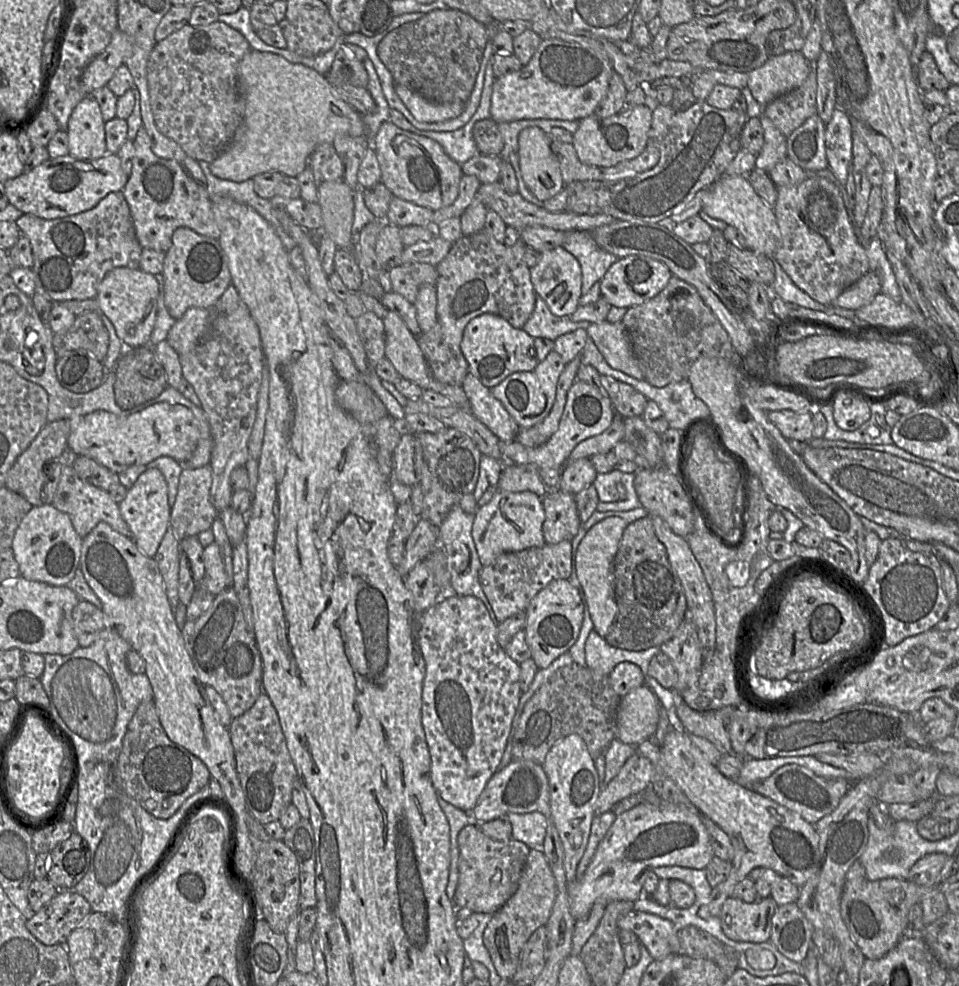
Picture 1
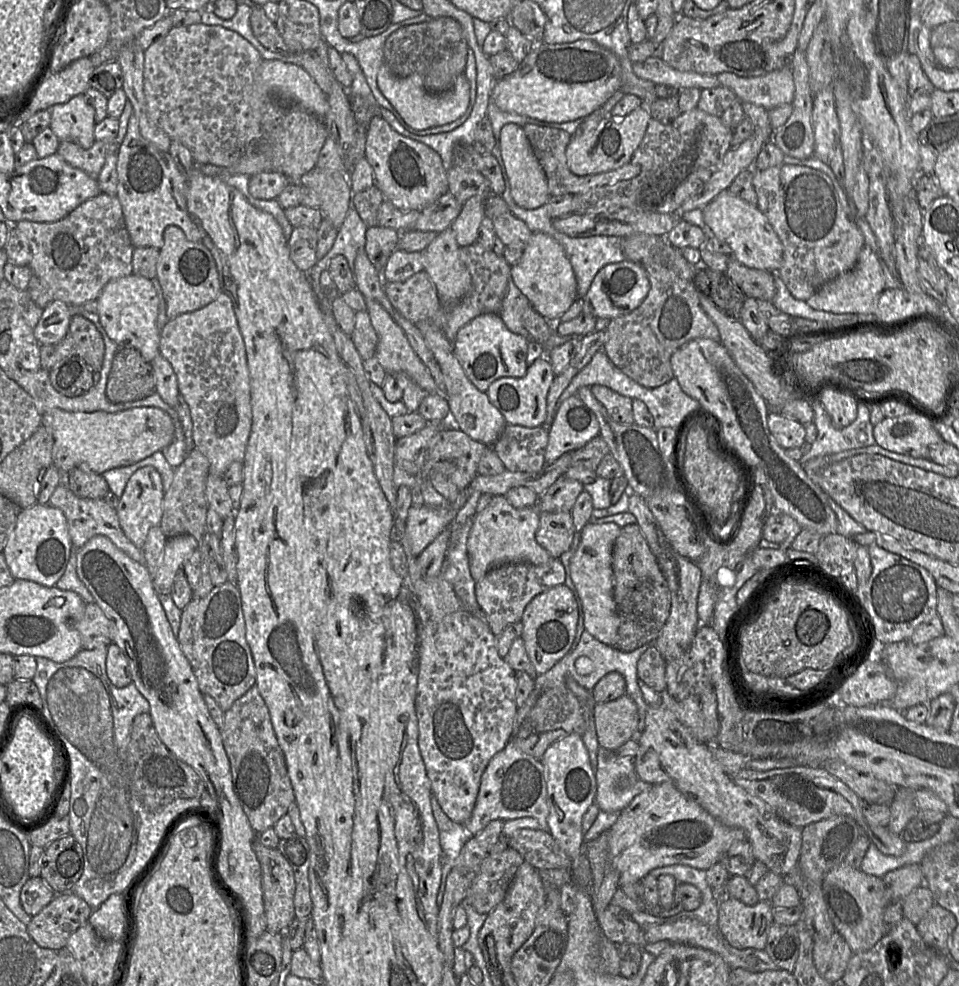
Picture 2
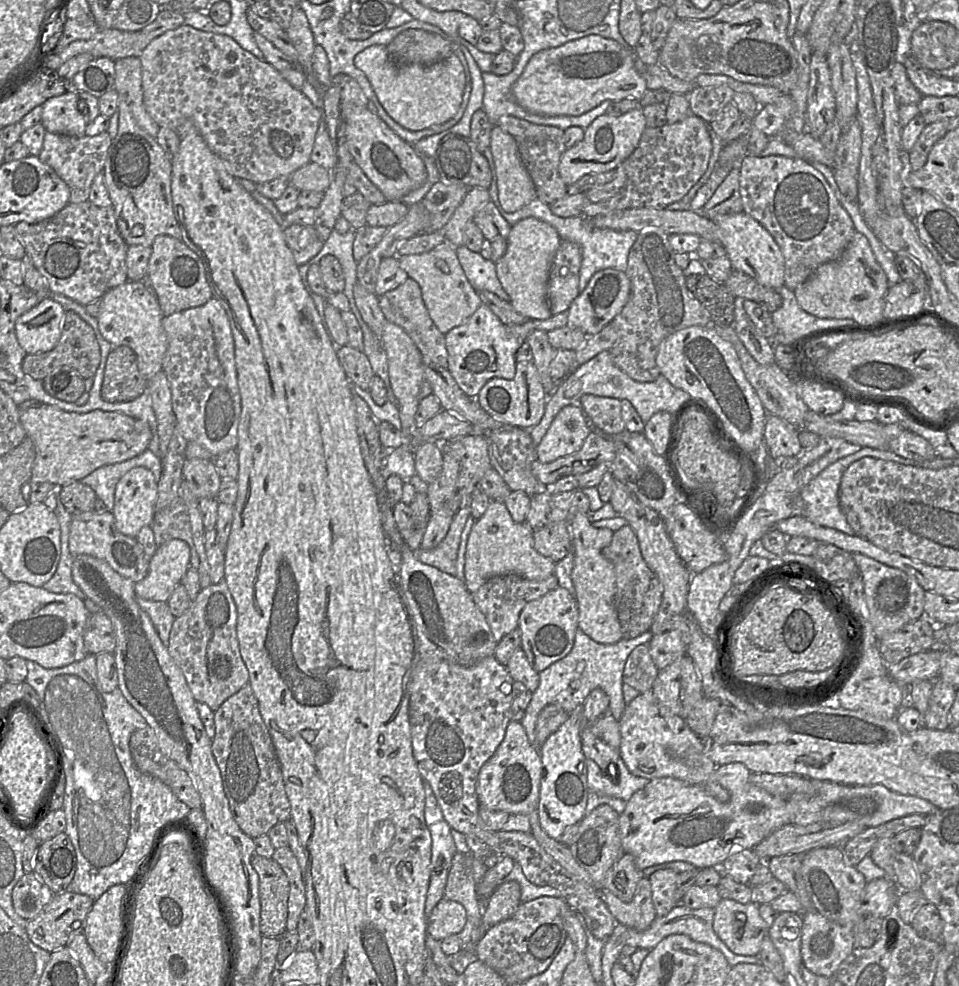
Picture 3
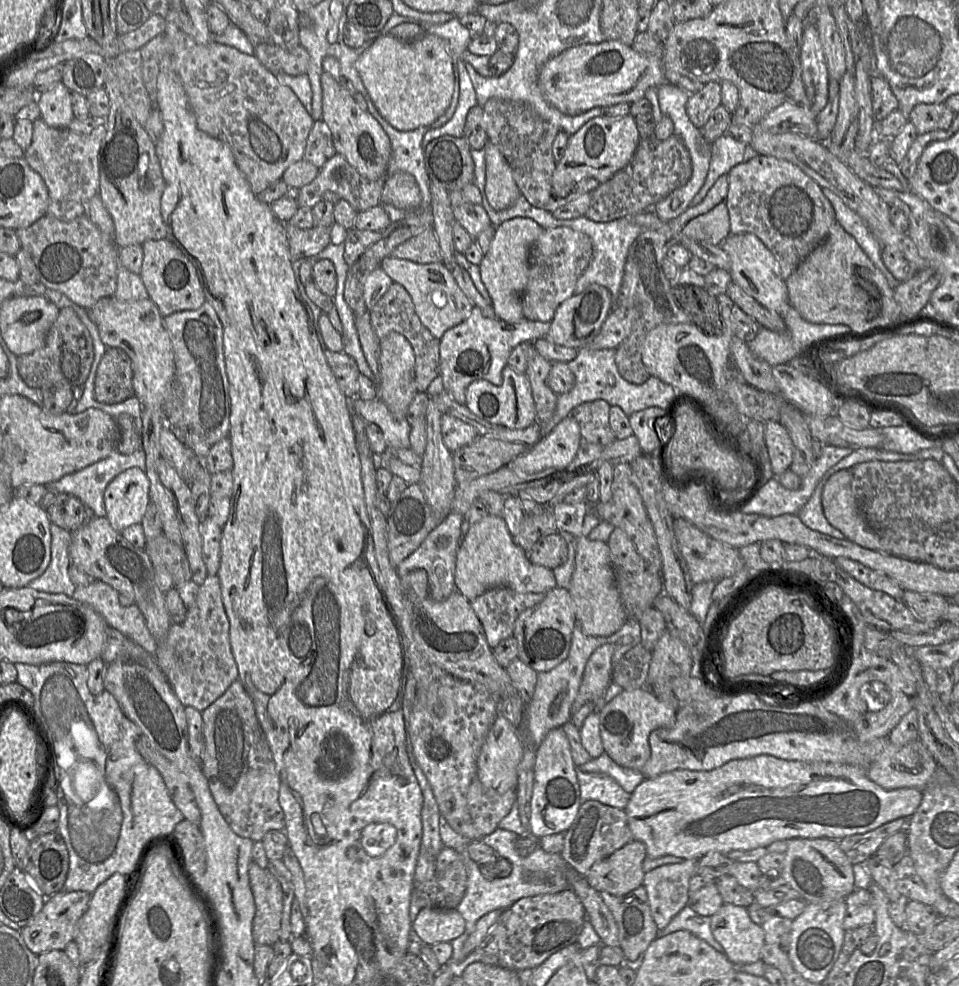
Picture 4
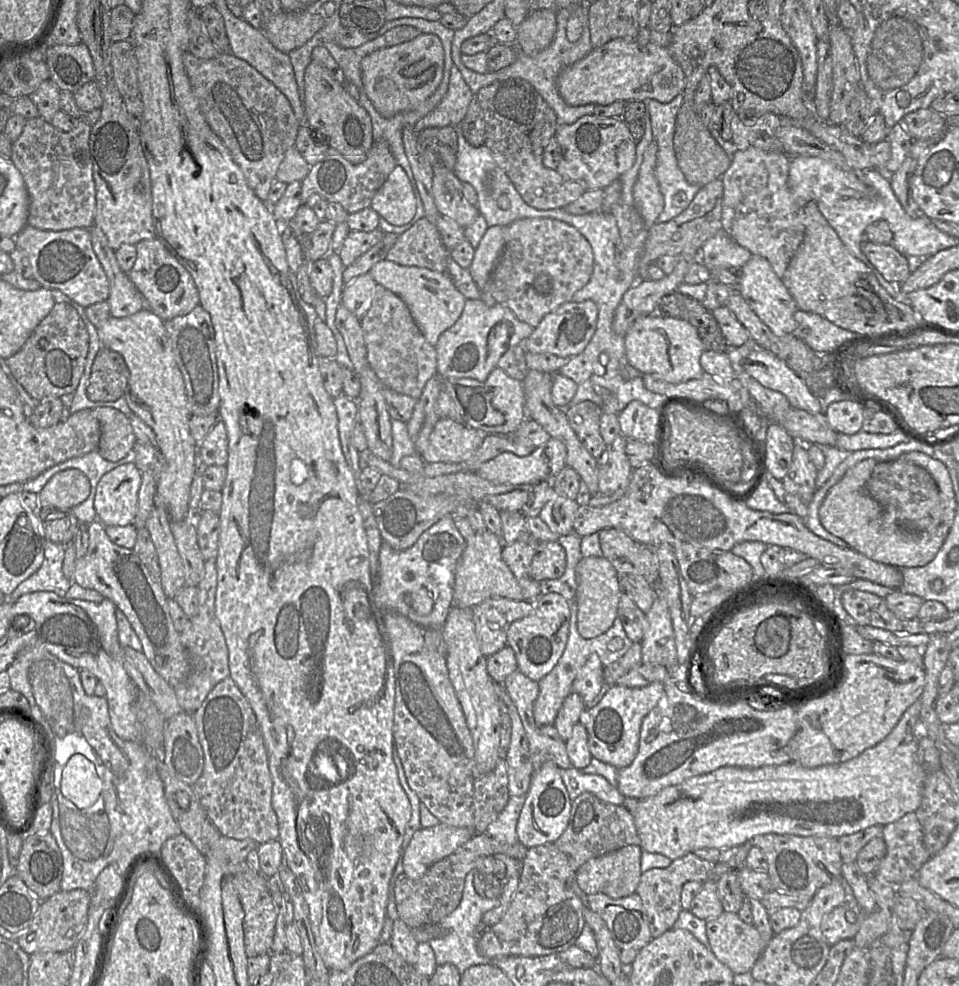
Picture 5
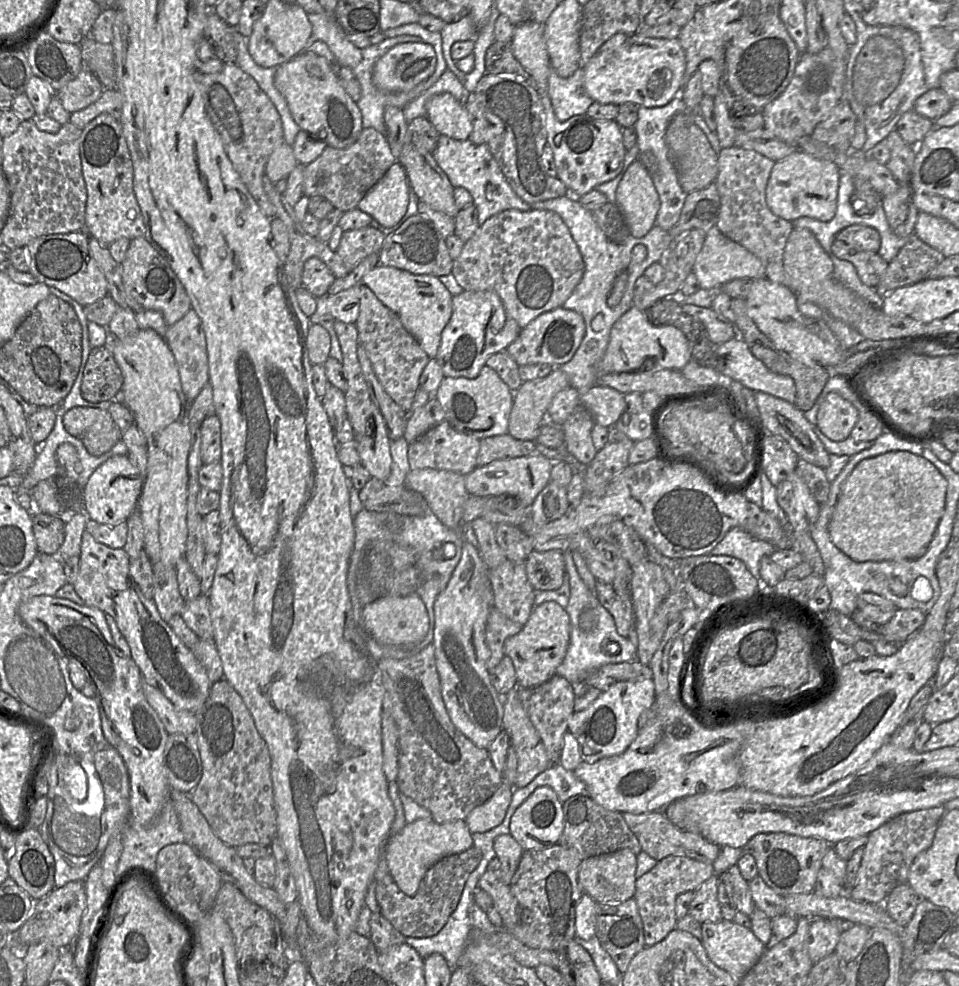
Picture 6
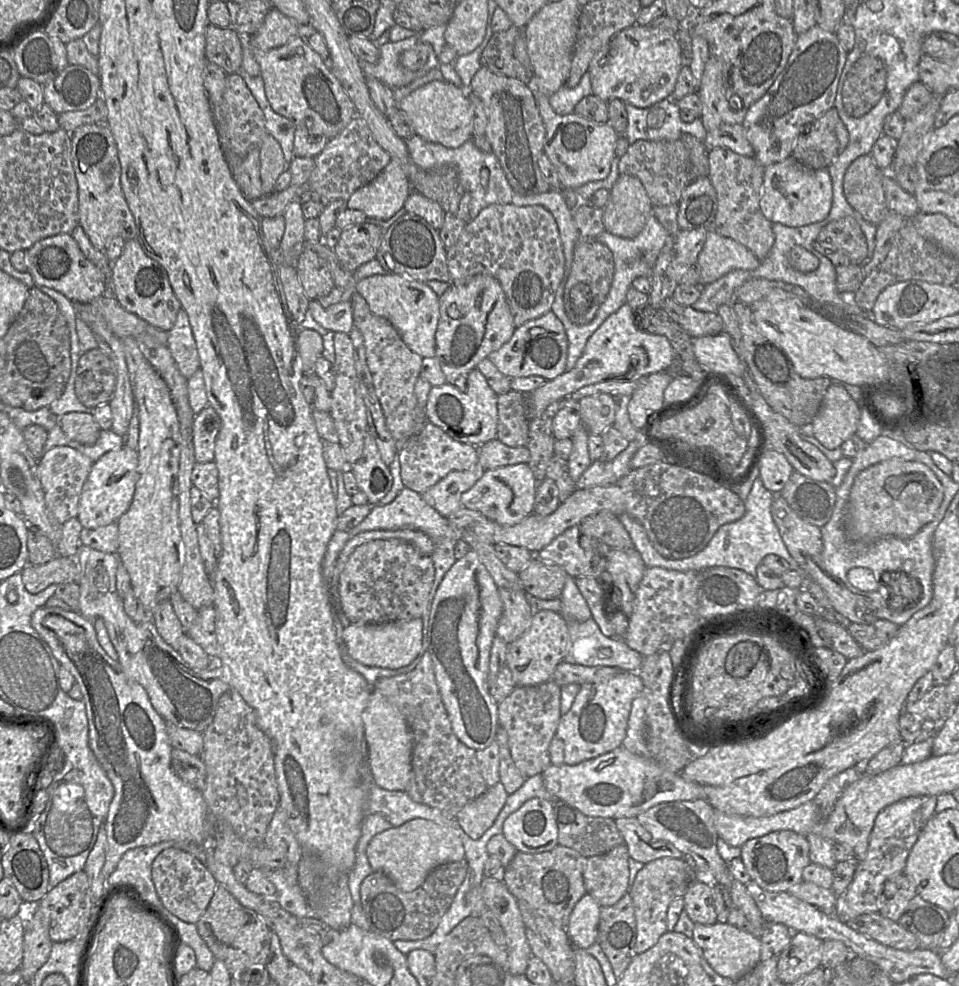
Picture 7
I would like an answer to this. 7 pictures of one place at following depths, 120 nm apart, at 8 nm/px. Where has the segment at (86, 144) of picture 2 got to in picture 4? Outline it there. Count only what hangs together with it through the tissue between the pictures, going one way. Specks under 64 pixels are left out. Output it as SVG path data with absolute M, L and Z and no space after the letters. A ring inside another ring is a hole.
M58 82L46 91L39 93L36 103L41 118L53 128L68 128L75 119L72 110L71 93L62 82Z

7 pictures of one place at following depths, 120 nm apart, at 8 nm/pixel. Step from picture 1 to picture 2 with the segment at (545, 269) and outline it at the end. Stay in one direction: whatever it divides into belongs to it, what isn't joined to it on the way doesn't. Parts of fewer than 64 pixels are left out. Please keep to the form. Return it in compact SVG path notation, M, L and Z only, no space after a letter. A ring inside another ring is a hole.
M543 232L532 233L520 260L511 267L511 281L547 320L558 320L578 298L575 272L563 246Z

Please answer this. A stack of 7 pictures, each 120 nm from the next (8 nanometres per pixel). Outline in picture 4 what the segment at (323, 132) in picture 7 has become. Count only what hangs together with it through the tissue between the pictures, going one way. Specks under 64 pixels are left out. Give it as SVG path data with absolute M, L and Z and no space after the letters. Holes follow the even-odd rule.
M327 72L321 74L322 117L328 125L337 154L342 155L362 176L378 180L387 174L391 157L391 142L380 123L366 110L364 111L353 97Z

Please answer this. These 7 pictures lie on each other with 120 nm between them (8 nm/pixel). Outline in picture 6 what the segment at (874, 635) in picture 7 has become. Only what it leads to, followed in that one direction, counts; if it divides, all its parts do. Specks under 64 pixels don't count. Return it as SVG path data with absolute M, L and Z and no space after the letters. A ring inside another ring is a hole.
M898 609L895 615L876 633L890 643L902 644L909 636L922 628L926 617L927 614L919 609Z

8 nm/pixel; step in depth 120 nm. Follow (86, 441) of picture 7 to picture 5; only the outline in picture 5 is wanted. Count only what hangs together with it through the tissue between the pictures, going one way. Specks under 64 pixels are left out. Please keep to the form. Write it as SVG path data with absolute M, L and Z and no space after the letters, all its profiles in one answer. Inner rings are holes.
M110 407L92 408L91 413L99 421L101 429L96 451L112 462L125 458L137 441L129 418Z

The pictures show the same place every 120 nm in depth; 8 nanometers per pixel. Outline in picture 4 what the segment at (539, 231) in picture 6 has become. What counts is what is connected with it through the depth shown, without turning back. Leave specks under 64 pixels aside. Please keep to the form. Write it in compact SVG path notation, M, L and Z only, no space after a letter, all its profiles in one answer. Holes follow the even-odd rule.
M569 227L545 229L530 250L528 282L521 296L524 318L551 323L559 305L575 294L577 281L589 266L592 254L592 241L584 233Z

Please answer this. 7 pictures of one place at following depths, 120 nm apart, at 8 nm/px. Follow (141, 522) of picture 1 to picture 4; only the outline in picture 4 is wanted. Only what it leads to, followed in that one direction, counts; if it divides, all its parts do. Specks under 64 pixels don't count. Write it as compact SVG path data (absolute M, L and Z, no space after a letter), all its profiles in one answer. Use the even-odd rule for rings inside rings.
M137 467L123 471L107 485L104 493L105 517L114 530L121 532L142 522L150 503L149 489L146 473Z

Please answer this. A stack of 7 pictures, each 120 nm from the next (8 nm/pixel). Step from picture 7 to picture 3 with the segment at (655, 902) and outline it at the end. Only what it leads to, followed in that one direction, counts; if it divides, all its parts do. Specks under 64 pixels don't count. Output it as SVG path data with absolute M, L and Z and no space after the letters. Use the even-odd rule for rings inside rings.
M660 869L648 876L656 916L667 915L677 905L675 891L678 874L671 869Z

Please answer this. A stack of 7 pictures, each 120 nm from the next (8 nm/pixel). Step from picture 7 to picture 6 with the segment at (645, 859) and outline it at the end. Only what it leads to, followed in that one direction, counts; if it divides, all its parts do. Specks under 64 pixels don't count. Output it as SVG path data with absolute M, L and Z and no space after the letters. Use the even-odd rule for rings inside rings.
M663 811L634 814L622 813L631 832L638 839L641 850L657 861L670 855L685 856L706 864L712 864L718 857L720 847L697 833L683 831L674 826Z

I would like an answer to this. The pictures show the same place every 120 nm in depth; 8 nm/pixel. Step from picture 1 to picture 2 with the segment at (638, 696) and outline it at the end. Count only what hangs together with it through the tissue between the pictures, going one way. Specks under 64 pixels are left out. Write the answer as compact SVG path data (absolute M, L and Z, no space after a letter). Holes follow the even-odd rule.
M627 695L609 702L596 703L593 721L601 748L616 751L627 741L638 740L638 707Z

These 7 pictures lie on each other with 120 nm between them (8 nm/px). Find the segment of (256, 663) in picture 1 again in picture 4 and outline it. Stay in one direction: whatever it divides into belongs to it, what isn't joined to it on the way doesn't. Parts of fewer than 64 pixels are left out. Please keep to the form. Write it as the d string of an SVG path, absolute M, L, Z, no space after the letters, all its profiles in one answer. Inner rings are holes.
M208 575L182 623L172 623L158 645L154 659L170 683L177 698L186 707L202 712L238 679L238 666L229 638L230 623L226 614L218 575Z

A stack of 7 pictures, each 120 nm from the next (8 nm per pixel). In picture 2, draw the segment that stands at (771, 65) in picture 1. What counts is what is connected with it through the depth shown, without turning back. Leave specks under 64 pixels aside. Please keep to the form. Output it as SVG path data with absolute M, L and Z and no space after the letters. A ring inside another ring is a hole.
M789 64L758 77L723 72L717 75L717 79L719 86L731 89L742 102L761 106L767 111L791 103L794 98L795 84Z

